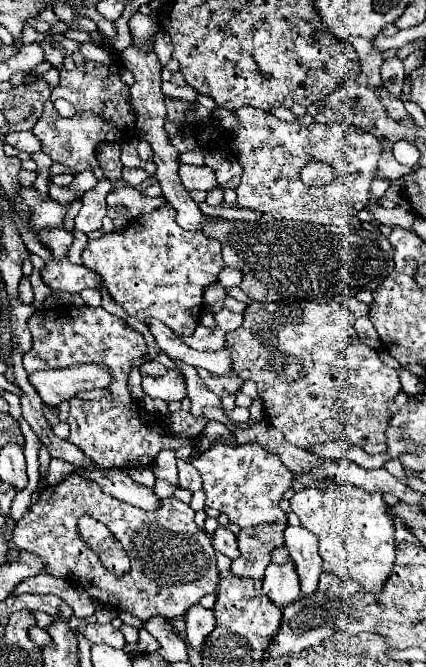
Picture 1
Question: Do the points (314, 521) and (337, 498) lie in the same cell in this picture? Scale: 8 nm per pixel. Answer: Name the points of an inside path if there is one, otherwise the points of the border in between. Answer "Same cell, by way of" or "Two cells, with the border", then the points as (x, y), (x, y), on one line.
Same cell, by way of (332, 515)

